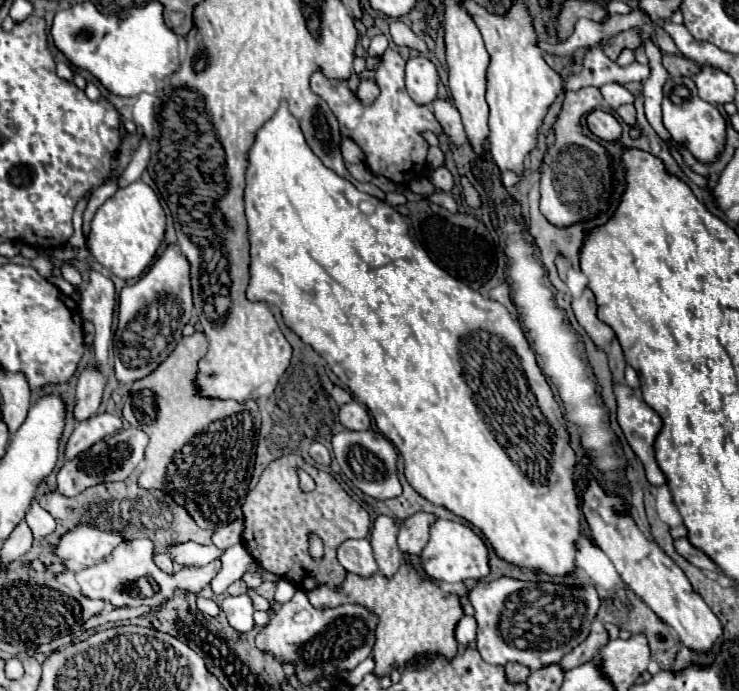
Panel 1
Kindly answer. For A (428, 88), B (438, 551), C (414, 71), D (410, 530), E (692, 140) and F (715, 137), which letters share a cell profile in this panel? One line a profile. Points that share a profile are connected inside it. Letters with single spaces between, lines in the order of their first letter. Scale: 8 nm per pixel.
A C
B
D
E F

